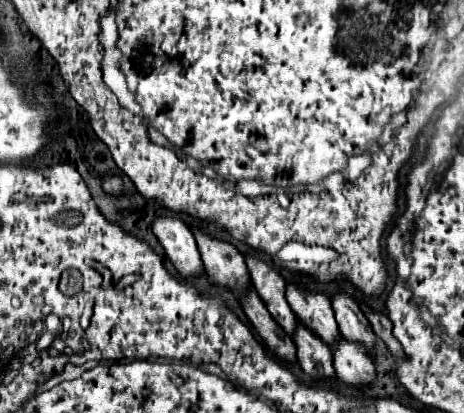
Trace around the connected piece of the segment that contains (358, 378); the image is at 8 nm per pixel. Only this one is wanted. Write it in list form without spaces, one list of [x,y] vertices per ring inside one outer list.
[[[338,336],[332,344],[332,358],[338,378],[346,384],[360,386],[374,380],[374,366],[370,362],[370,356],[366,354],[366,348],[360,342]]]

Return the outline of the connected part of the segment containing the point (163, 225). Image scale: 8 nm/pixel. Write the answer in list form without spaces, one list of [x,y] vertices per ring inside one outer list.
[[[168,214],[154,218],[152,232],[184,278],[196,278],[202,274],[202,260],[196,240],[180,216]]]

